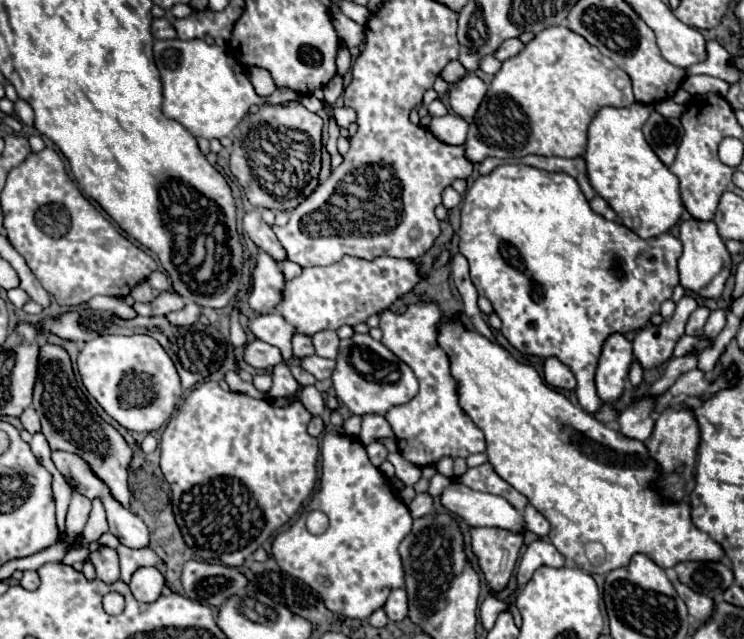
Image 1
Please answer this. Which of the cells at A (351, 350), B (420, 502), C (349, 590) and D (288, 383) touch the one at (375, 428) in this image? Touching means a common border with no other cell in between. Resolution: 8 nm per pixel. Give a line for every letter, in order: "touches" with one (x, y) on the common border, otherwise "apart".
A: touches (373, 413)
B: apart
C: touches (360, 442)
D: apart

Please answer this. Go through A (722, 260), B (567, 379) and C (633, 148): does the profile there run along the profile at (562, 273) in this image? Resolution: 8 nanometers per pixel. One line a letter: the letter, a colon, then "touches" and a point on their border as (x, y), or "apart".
A: touches (678, 258)
B: touches (567, 366)
C: touches (638, 234)

